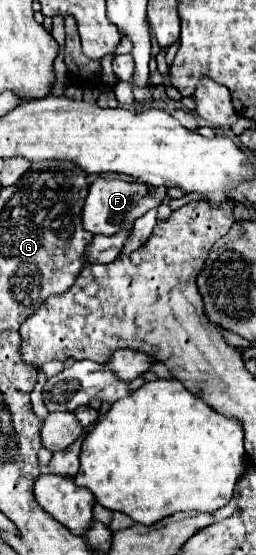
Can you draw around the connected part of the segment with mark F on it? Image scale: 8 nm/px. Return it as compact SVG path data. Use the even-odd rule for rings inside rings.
M97 177L89 187L89 195L83 205L83 227L97 235L113 235L123 225L135 223L135 219L143 217L147 211L159 207L165 199L165 187L149 187L137 181L121 181L121 179L103 179Z

